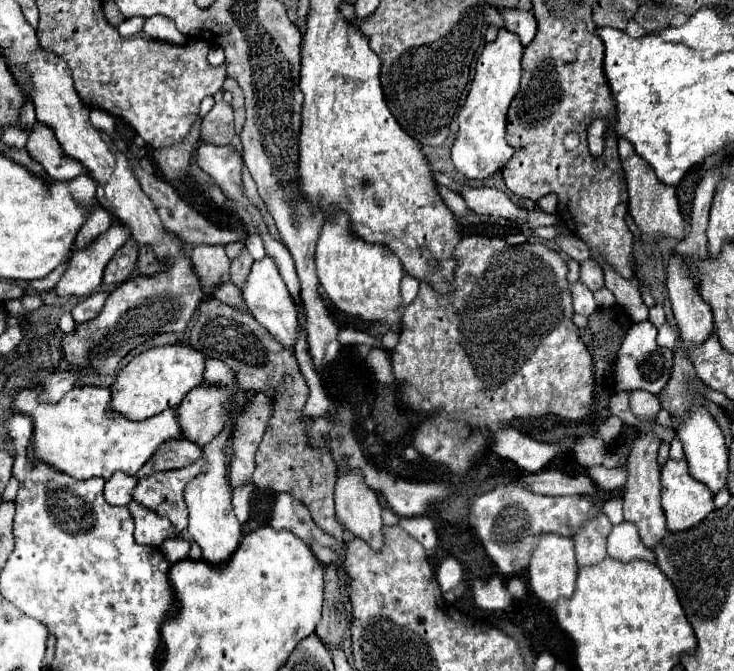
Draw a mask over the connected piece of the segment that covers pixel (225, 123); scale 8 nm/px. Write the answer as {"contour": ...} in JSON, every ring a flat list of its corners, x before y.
{"contour":[[216,102,214,108,202,118,202,140,214,146,230,144,234,136,234,120,232,120,232,108,226,102]]}

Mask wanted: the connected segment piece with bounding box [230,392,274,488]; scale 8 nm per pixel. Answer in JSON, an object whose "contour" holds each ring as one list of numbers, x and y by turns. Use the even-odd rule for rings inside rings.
{"contour":[[258,392,248,400,244,414,236,422,236,438,234,438,234,460,230,464,230,484,232,488,246,484,252,480,254,472,254,454,256,448,270,424,274,412,274,398,264,392]]}

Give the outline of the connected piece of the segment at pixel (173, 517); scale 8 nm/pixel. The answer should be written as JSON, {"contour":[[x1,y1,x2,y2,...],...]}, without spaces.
{"contour":[[202,460,178,470,164,470,142,478,134,488,134,500,146,508,156,510,158,514,168,516,170,522,182,532,188,524,188,510,182,500,182,492,186,482,194,478,200,468]]}

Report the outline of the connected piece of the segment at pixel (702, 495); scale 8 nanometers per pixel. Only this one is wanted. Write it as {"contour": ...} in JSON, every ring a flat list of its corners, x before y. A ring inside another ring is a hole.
{"contour":[[666,460,666,464,660,468,660,480,662,480,662,510,666,514,666,524,668,530,678,532,678,530,688,530,690,526,696,526,706,514,714,510,712,506,712,492,708,490,706,484,694,480,688,472,688,462,686,460]]}

